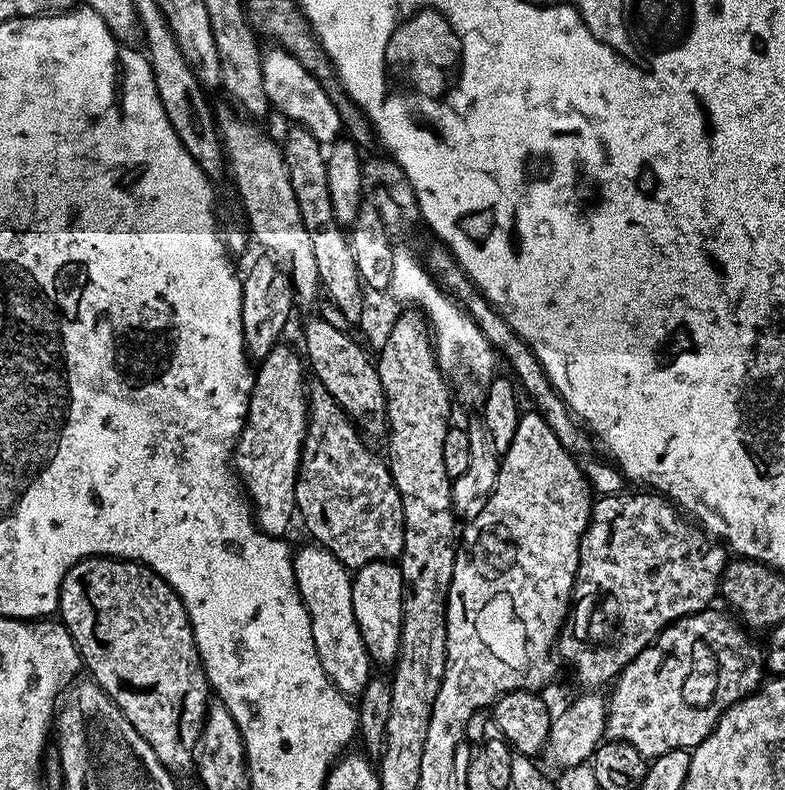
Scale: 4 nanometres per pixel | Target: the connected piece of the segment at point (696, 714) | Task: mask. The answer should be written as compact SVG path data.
M712 611L696 612L669 624L642 650L642 654L624 665L618 676L620 681L608 700L608 722L604 734L609 741L629 743L645 758L655 758L679 748L694 749L712 733L728 707L761 687L760 675L766 672L761 649L759 652L748 641L749 633L739 623L736 625L730 617Z

